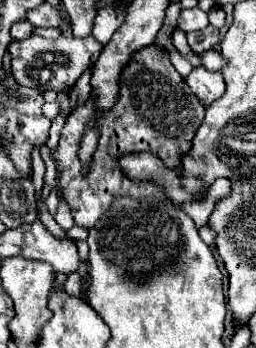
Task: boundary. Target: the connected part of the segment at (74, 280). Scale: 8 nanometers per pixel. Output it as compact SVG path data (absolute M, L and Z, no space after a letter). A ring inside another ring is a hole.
M72 272L72 274L68 276L64 288L68 290L68 294L72 294L72 296L80 296L80 292L82 292L82 276L80 276L78 272Z

